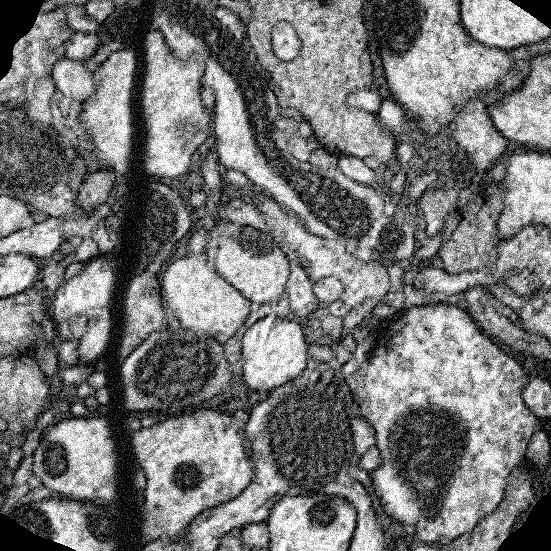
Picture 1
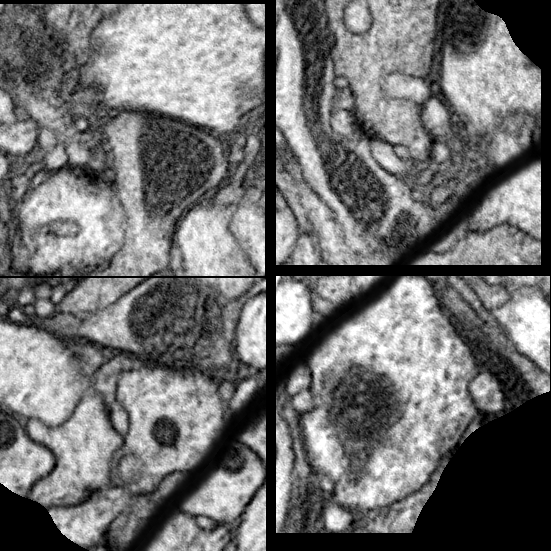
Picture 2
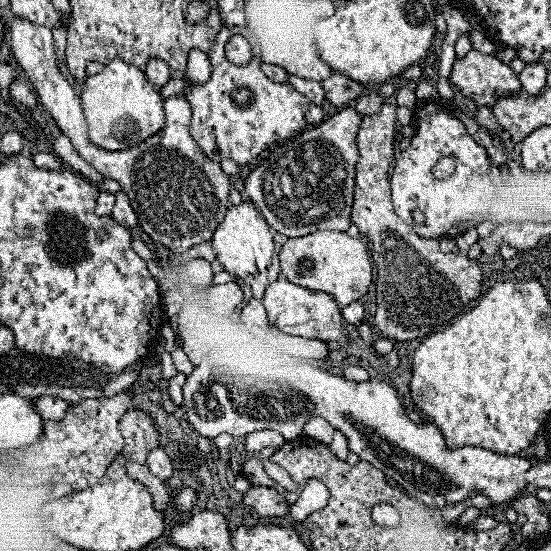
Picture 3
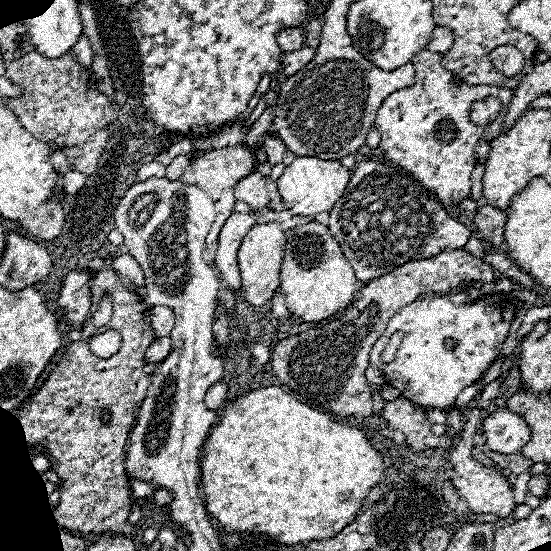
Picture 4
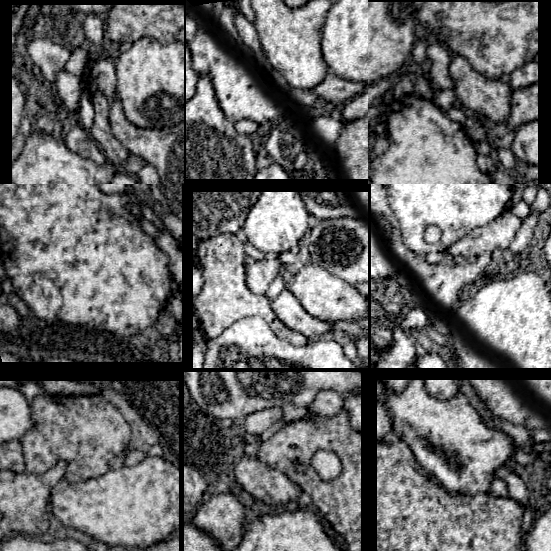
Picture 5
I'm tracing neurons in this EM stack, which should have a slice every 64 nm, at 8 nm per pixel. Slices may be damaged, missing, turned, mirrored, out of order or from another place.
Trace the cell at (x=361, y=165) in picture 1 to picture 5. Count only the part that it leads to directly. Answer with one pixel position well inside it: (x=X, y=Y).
(x=258, y=423)

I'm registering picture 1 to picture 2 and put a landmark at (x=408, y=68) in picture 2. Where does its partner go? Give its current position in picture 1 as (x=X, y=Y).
(x=351, y=80)

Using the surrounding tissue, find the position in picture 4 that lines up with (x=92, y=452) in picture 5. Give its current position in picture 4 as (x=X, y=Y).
(x=48, y=117)

